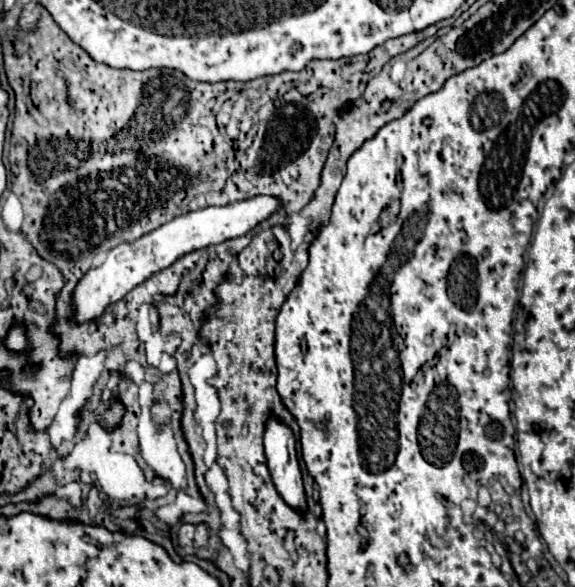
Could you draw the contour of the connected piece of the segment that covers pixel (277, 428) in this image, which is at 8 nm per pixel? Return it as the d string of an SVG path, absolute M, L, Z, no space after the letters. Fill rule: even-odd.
M270 415L266 421L264 447L268 469L278 493L290 507L306 509L302 475L296 457L296 439L292 429L284 425L276 415Z

